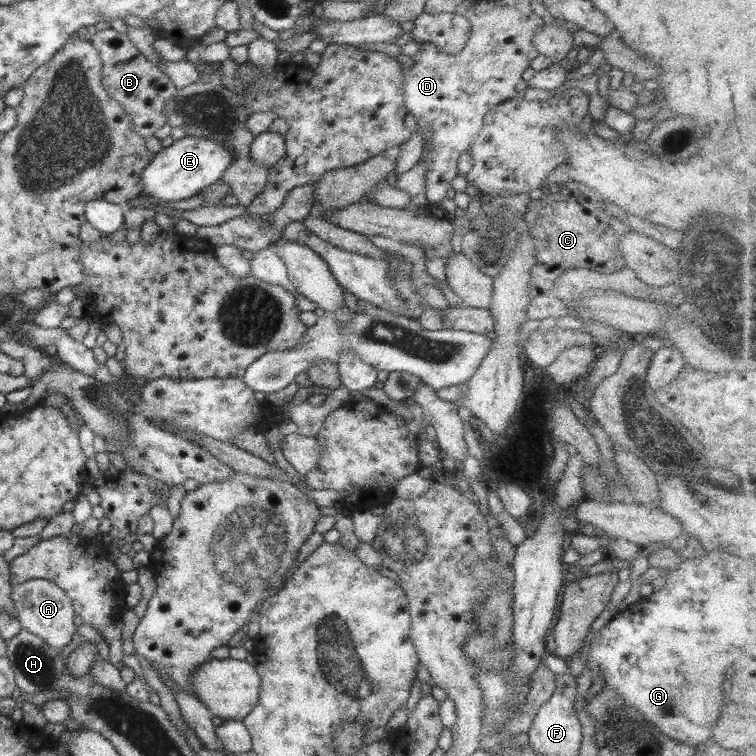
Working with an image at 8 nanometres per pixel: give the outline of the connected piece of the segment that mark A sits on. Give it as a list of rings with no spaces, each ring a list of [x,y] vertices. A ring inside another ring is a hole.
[[[33,578],[25,582],[12,585],[11,602],[17,610],[17,621],[23,629],[28,630],[53,650],[61,650],[71,644],[71,638],[76,627],[73,625],[74,610],[71,599],[63,592],[62,588],[53,582],[41,578]]]

